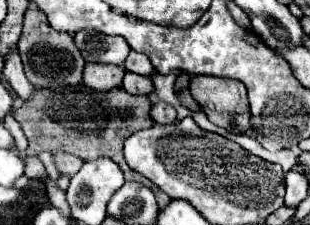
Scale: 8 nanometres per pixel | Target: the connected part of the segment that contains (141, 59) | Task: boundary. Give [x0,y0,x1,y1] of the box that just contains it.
[124,51,154,77]

